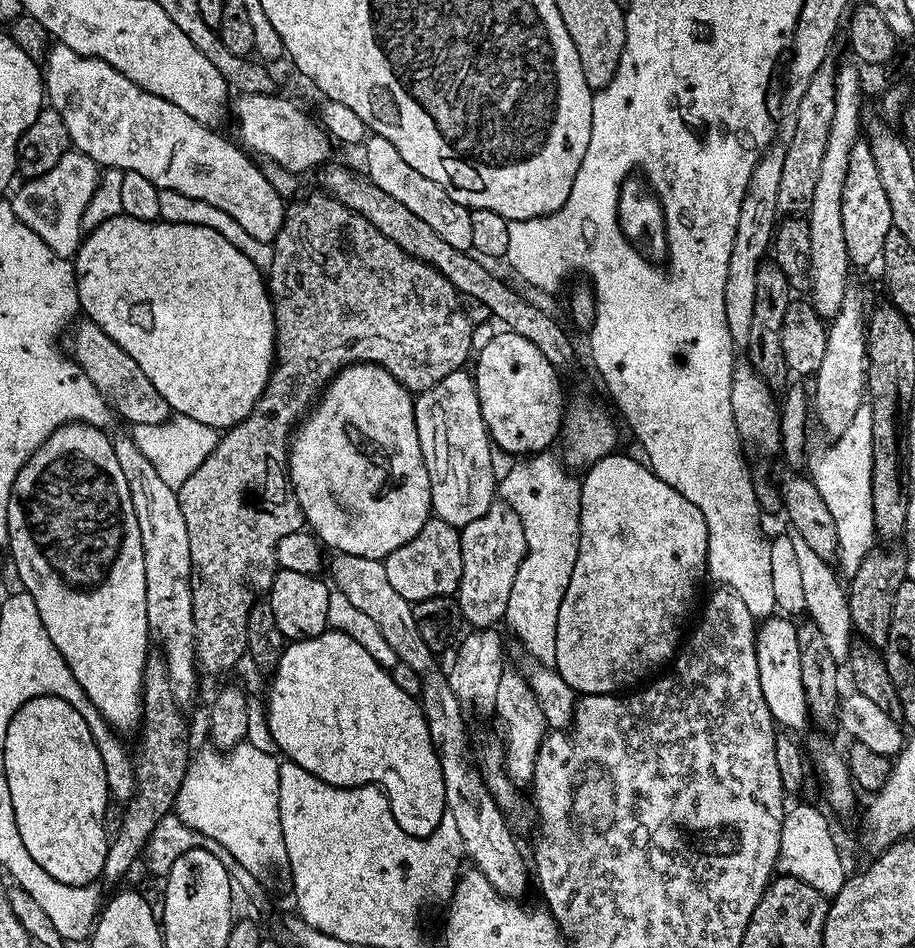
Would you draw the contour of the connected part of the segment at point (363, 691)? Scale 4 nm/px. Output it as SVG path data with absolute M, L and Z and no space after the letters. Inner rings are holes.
M331 630L323 632L321 636L315 636L309 640L293 640L285 647L280 655L280 661L276 663L274 669L276 677L272 680L272 685L268 688L268 732L272 735L272 740L284 751L283 755L287 759L293 760L302 770L314 774L322 782L333 784L339 788L361 788L363 784L370 784L380 789L388 798L388 804L392 807L394 818L402 830L411 836L429 836L434 834L434 830L442 822L448 803L446 802L446 786L442 778L442 766L440 765L440 755L436 752L436 745L432 743L432 735L428 729L428 723L424 717L424 709L417 697L406 694L394 682L391 671L383 668L354 638L350 638L341 632Z

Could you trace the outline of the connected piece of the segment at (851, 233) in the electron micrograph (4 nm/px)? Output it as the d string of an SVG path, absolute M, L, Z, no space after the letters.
M858 142L850 152L850 166L846 170L846 186L842 190L842 231L846 234L848 259L853 265L864 268L881 259L886 242L886 234L892 229L890 198L882 186L878 174L878 162L874 162L872 145Z

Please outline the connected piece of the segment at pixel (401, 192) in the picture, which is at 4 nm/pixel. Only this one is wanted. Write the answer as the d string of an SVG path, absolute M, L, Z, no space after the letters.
M375 134L369 135L362 145L362 151L364 164L368 167L367 179L371 180L374 186L378 186L378 190L390 194L394 202L402 202L406 210L418 214L418 218L422 218L422 222L426 222L430 230L434 230L434 234L442 238L442 242L450 242L454 250L468 252L471 249L470 209L454 202L454 198L450 198L450 194L442 190L442 186L430 182L430 178L425 178L423 174L418 174L418 170L414 170L414 166L409 166L402 159L402 154L394 150L391 142L386 142L386 138Z

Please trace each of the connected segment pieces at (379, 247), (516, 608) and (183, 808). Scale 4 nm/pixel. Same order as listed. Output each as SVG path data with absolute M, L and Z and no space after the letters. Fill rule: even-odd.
M315 190L309 196L303 196L303 194L297 195L295 199L291 201L284 209L284 221L282 226L278 230L276 239L272 241L272 264L266 269L266 283L268 285L268 294L272 297L272 309L274 310L274 318L276 319L276 359L272 365L272 373L270 378L266 382L264 387L264 393L260 396L260 401L254 406L254 410L246 418L242 418L242 422L238 422L232 428L227 429L217 439L216 445L212 453L206 458L206 462L202 462L202 466L198 466L198 470L194 470L194 474L190 474L190 478L186 478L186 482L182 482L182 486L178 489L176 497L178 502L182 506L182 518L186 518L186 534L190 534L190 558L192 559L192 574L194 577L194 583L192 585L192 601L194 602L194 626L196 627L196 663L201 669L204 668L208 672L228 672L240 659L245 659L248 650L248 635L246 634L246 622L248 621L248 615L252 609L252 605L256 603L258 597L261 594L267 593L268 588L274 582L276 573L278 571L278 565L276 562L276 547L278 542L282 542L282 538L286 538L286 534L294 534L301 531L305 527L306 521L304 519L304 512L300 509L300 503L298 498L294 494L292 489L292 481L288 479L288 449L290 447L290 437L293 435L294 429L297 427L298 421L311 409L314 401L319 397L320 393L328 387L328 383L336 376L338 372L341 372L347 364L377 364L382 366L390 374L394 374L394 378L398 378L398 382L402 382L402 386L407 388L409 392L413 394L419 394L424 392L430 386L434 386L434 382L442 382L442 378L446 378L446 374L454 374L461 371L465 367L464 363L469 363L471 350L471 332L473 325L466 318L464 313L464 306L462 303L462 297L459 292L456 291L456 287L451 284L450 281L438 270L434 270L431 264L422 262L418 258L414 258L410 254L406 254L406 250L402 250L402 246L395 244L390 238L386 238L386 234L382 234L382 230L378 230L373 224L366 218L362 218L356 212L351 212L347 206L342 202L338 202L333 196L329 196L327 192L323 190Z
M542 451L513 461L514 463L498 480L498 496L503 503L510 505L514 514L522 522L522 530L526 532L528 553L522 558L522 566L518 566L518 575L514 578L514 587L510 589L510 602L506 606L504 620L512 627L514 635L520 639L531 659L543 664L556 663L556 631L558 630L558 610L562 598L566 594L566 586L570 586L570 574L574 574L574 562L578 558L580 545L580 480L561 462L554 453Z
M250 743L234 745L227 751L212 746L197 751L175 798L174 812L186 826L226 846L250 873L259 878L285 879L289 871L278 810L280 760Z

